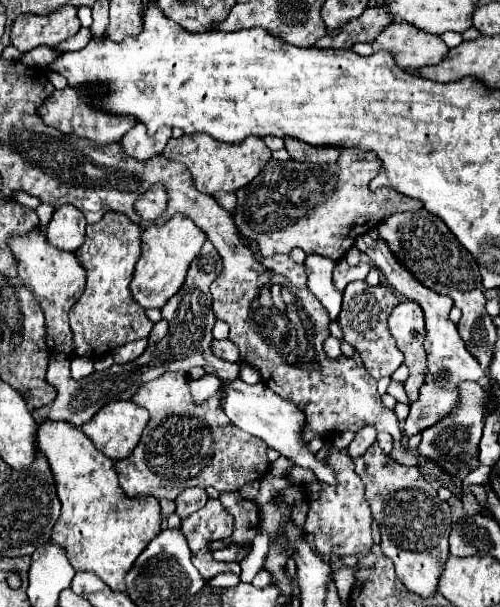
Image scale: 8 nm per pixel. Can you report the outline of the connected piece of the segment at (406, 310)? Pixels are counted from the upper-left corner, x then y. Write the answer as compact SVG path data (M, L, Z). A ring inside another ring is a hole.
M405 301L399 303L389 315L389 331L397 343L397 349L405 355L405 365L409 367L409 377L405 381L405 393L411 401L417 399L421 385L425 383L427 363L425 363L425 323L419 303Z

